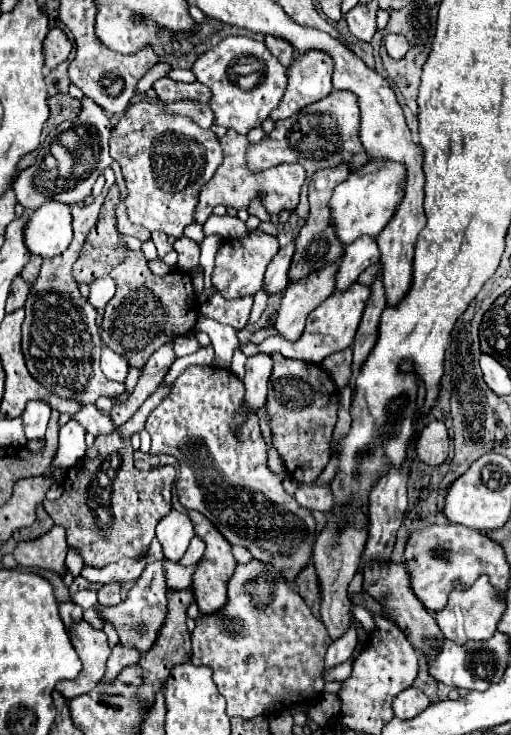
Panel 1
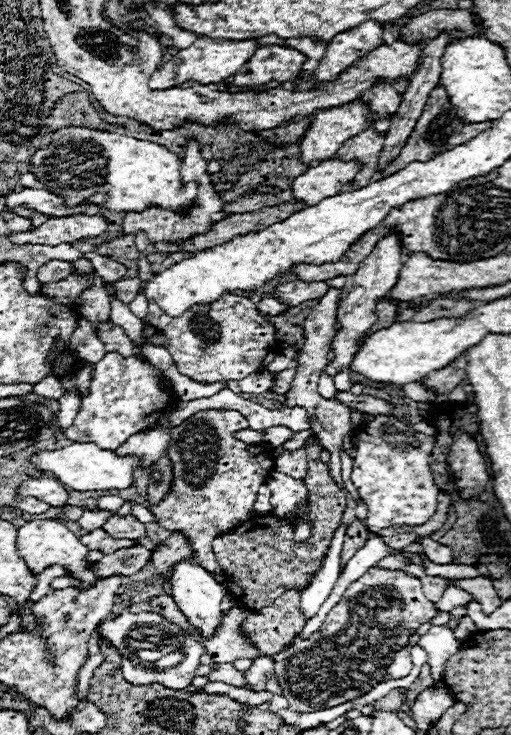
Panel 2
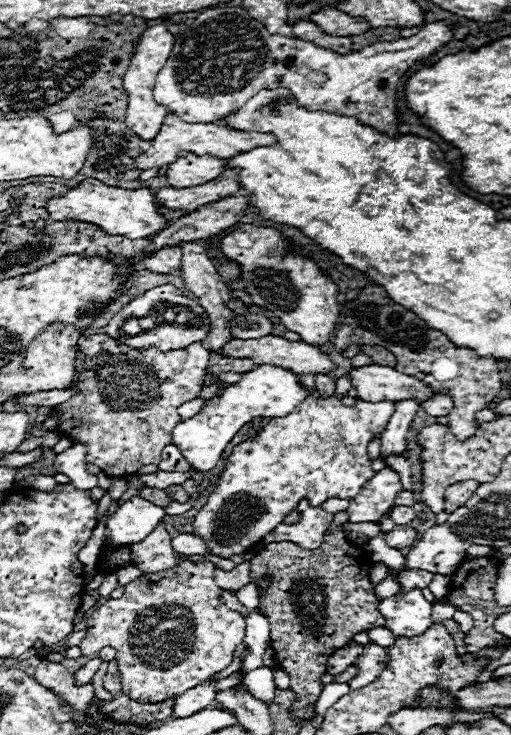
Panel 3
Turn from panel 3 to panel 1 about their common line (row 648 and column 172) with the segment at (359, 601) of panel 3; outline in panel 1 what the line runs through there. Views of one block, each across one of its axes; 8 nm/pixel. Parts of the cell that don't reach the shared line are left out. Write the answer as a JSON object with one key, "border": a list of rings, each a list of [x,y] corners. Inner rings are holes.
{"border":[[[130,250],[122,264],[110,276],[116,282],[116,294],[106,304],[102,318],[102,340],[116,354],[124,356],[132,368],[142,368],[156,348],[170,342],[178,334],[188,334],[198,322],[198,300],[192,288],[190,274],[172,272],[154,276],[144,254]]]}

